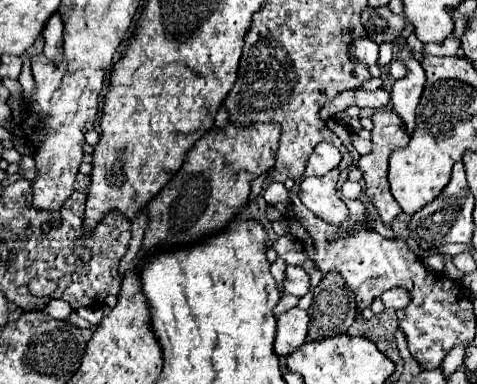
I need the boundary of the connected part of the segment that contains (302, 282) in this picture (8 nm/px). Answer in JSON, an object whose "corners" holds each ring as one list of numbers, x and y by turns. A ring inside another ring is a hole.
{"corners":[[286,267,286,277,284,277,284,293,302,297,310,289,310,277,302,267]]}

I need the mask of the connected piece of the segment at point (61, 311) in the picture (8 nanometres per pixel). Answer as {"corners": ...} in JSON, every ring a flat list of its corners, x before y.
{"corners":[[48,299,48,303,46,303,46,307,44,309,40,309,44,315,50,315,50,317,54,317,54,319,66,319,68,315,70,315,70,305,66,305,64,301,60,301,60,299]]}

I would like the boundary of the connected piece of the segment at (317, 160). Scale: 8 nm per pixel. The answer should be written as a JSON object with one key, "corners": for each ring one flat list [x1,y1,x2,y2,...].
{"corners":[[318,143,314,147,314,153,310,155,310,159,306,161,304,175,302,175,302,178,295,180,302,180,304,177,316,177,316,175,326,175,328,171,332,171,340,163,340,159,342,159,342,155,332,143]]}

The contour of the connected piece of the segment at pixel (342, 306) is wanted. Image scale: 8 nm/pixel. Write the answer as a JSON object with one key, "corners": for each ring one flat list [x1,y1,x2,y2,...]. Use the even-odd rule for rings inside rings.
{"corners":[[328,273,314,289,314,299,308,309,310,331,308,341,340,335,354,323,358,309,352,301,352,291,344,285,338,273]]}

